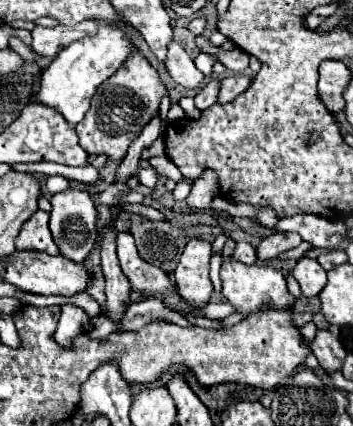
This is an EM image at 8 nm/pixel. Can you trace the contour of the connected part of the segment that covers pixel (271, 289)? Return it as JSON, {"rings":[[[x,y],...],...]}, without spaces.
{"rings":[[[228,238],[222,248],[222,268],[220,268],[220,280],[222,280],[222,294],[224,298],[238,308],[240,314],[252,314],[262,310],[264,306],[272,306],[272,308],[282,308],[282,306],[294,306],[298,300],[288,292],[286,288],[286,280],[282,276],[282,272],[270,268],[270,266],[248,266],[242,264],[238,260],[231,258],[232,252],[236,246],[236,242]]]}

